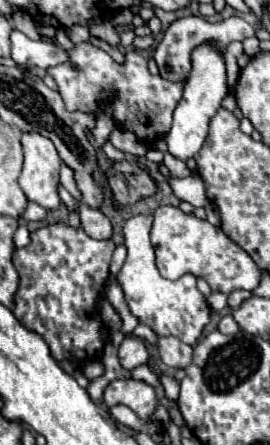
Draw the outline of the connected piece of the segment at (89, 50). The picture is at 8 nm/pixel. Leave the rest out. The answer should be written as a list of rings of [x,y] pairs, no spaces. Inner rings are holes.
[[[83,41],[75,43],[67,55],[69,59],[63,65],[47,69],[57,83],[57,91],[61,93],[67,111],[91,113],[95,117],[99,117],[101,111],[107,111],[119,127],[135,133],[145,145],[167,135],[173,112],[183,94],[183,81],[167,81],[159,75],[151,75],[147,59],[137,51],[125,53],[125,61],[115,63],[105,51]],[[103,93],[109,93],[109,97],[103,97]]]

